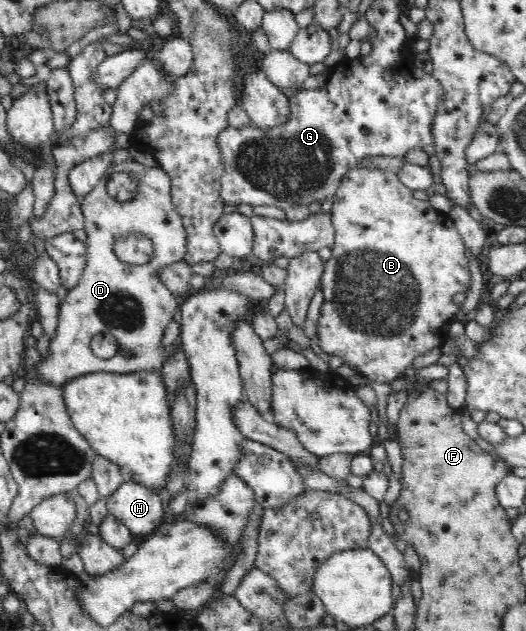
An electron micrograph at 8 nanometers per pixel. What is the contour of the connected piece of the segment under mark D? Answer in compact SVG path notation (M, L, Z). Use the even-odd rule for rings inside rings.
M129 160L121 164L112 164L102 180L94 186L94 190L87 194L80 203L84 216L84 231L88 235L86 240L86 268L76 288L68 290L65 301L61 302L59 321L56 332L49 342L48 355L40 357L31 374L37 376L41 382L61 386L73 378L90 373L118 373L130 374L142 370L161 370L171 351L162 345L164 330L174 321L177 302L171 290L160 280L159 270L167 264L182 261L187 249L187 234L180 215L177 214L171 200L171 180L168 174L159 166L148 168L138 161ZM116 172L133 172L137 178L136 196L130 202L121 203L112 198L107 191L107 182ZM126 232L141 232L154 245L154 256L141 265L130 265L118 259L114 253L114 242L118 236ZM99 332L109 332L117 340L117 352L108 359L101 359L92 353L90 342Z

